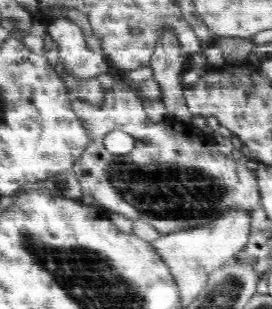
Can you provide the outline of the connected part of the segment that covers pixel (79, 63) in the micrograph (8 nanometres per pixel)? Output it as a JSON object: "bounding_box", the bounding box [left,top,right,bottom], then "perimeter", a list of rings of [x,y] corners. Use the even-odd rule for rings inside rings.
{"bounding_box":[47,17,110,79],"perimeter":[[[55,17],[47,25],[47,34],[58,46],[59,57],[63,61],[63,70],[78,79],[96,78],[102,73],[110,73],[101,53],[95,53],[87,46],[85,36],[79,26],[66,18]]]}

